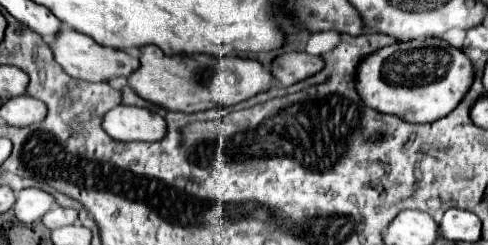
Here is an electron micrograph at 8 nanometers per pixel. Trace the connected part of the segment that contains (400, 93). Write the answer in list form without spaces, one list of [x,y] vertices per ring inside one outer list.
[[[414,39],[368,55],[358,65],[356,91],[376,111],[394,113],[414,123],[430,123],[448,115],[460,103],[472,79],[472,63],[460,49],[450,47],[442,39]]]

